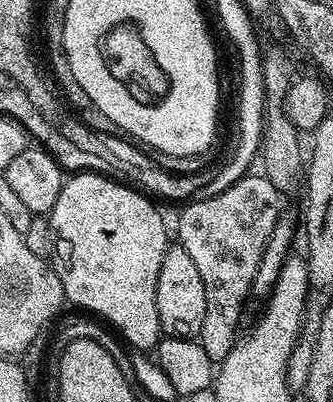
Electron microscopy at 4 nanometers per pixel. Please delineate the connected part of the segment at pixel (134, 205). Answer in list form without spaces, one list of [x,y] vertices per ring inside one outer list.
[[[74,173],[62,184],[60,197],[56,197],[56,205],[48,216],[57,242],[61,246],[63,243],[70,254],[70,268],[61,272],[62,288],[66,299],[83,307],[86,310],[83,312],[103,315],[98,317],[105,320],[131,348],[139,347],[149,352],[157,347],[163,334],[160,317],[156,313],[156,277],[160,277],[160,265],[168,246],[166,223],[141,190],[133,191],[122,183],[114,182],[118,181],[102,173]]]

